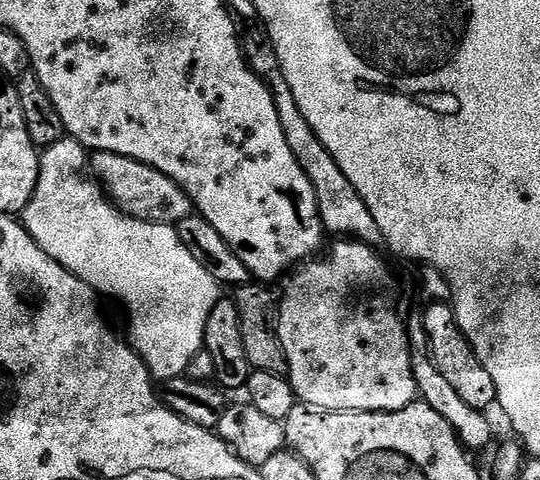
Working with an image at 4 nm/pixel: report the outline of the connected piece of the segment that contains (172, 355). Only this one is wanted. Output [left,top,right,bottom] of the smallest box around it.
[21,137,221,381]

